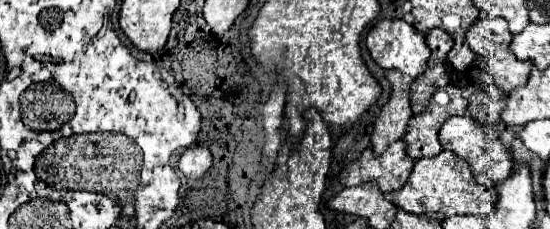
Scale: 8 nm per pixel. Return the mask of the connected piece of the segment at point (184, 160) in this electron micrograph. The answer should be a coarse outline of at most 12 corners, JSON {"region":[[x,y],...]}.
{"region":[[188,147],[178,169],[190,179],[200,179],[210,167],[206,147]]}

